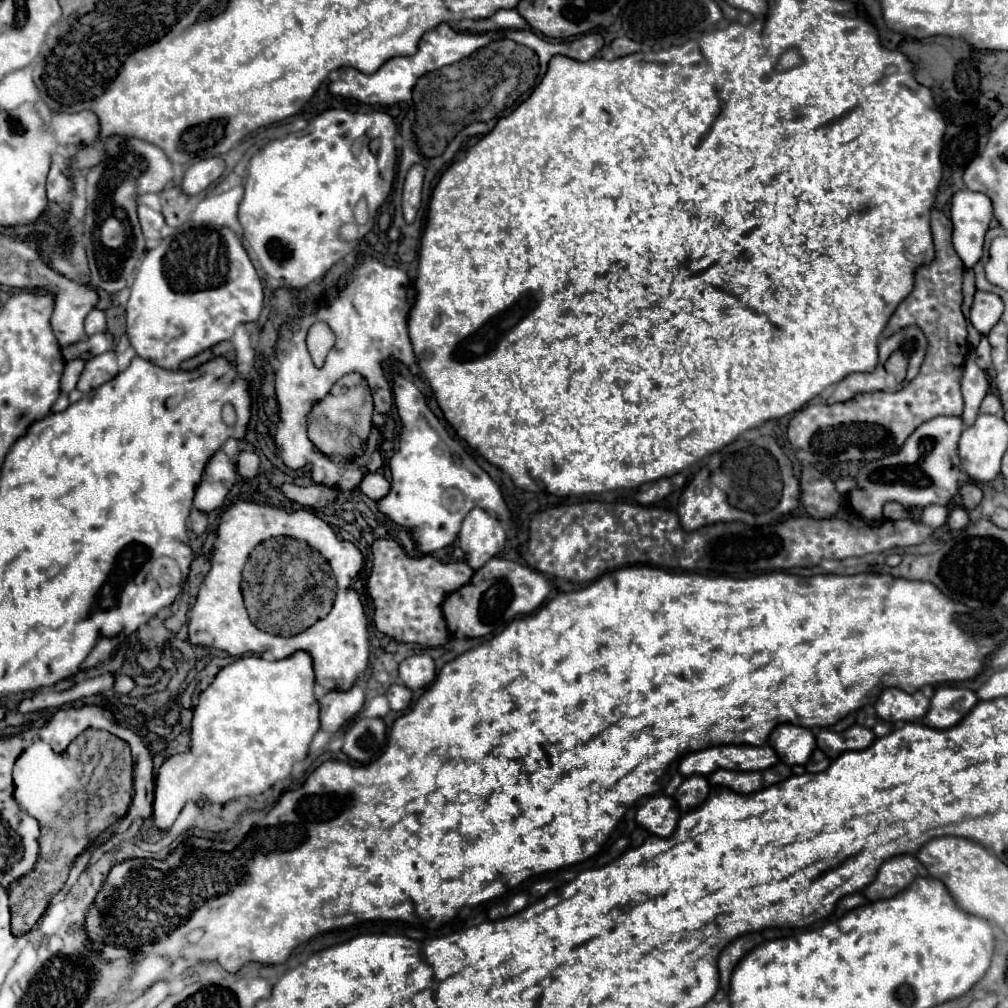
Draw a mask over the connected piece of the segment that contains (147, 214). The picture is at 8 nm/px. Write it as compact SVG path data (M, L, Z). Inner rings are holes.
M139 205L139 221L143 227L143 235L147 239L159 239L161 237L161 227L165 225L165 219L161 213L149 209L147 205Z

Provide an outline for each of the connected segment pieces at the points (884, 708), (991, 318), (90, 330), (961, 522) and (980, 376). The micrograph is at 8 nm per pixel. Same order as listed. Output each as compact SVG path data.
M885 689L877 703L875 711L877 715L887 721L887 723L897 723L897 721L919 721L929 709L929 699L921 693L905 693L901 689Z
M985 291L975 293L975 303L971 307L969 319L979 333L987 335L991 327L1001 319L1001 315L1003 315L1003 301L997 295Z
M93 309L85 319L85 333L95 335L95 333L103 333L103 331L107 331L107 317L101 309Z
M955 507L951 513L949 513L949 521L947 521L947 527L949 531L961 531L969 521L969 513L963 509L963 507Z
M969 355L961 377L961 391L965 399L965 411L963 411L965 427L971 427L975 423L975 417L979 415L979 407L987 395L987 389L989 389L989 381L985 371L977 367L975 355Z

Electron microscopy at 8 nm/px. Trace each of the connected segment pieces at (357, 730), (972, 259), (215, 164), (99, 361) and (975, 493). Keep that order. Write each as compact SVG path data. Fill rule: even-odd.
M357 719L345 733L343 753L353 761L369 763L385 749L385 723L381 719Z
M961 189L951 199L953 245L965 267L973 267L981 259L983 237L993 219L991 199L983 193Z
M219 157L201 159L201 161L193 163L193 165L187 169L187 173L185 173L183 181L181 181L183 191L185 191L187 195L197 195L197 193L201 193L201 191L207 189L213 181L219 179L219 175L223 173L223 169L225 169L225 163L223 163Z
M107 351L107 353L97 355L85 363L85 369L79 377L77 389L81 393L87 393L87 391L99 387L101 383L113 379L117 373L119 373L119 369L117 369L117 361L115 361L115 353Z
M965 483L961 489L959 489L959 495L961 495L961 505L967 509L967 511L973 511L981 499L983 499L983 491L975 485L975 483Z

